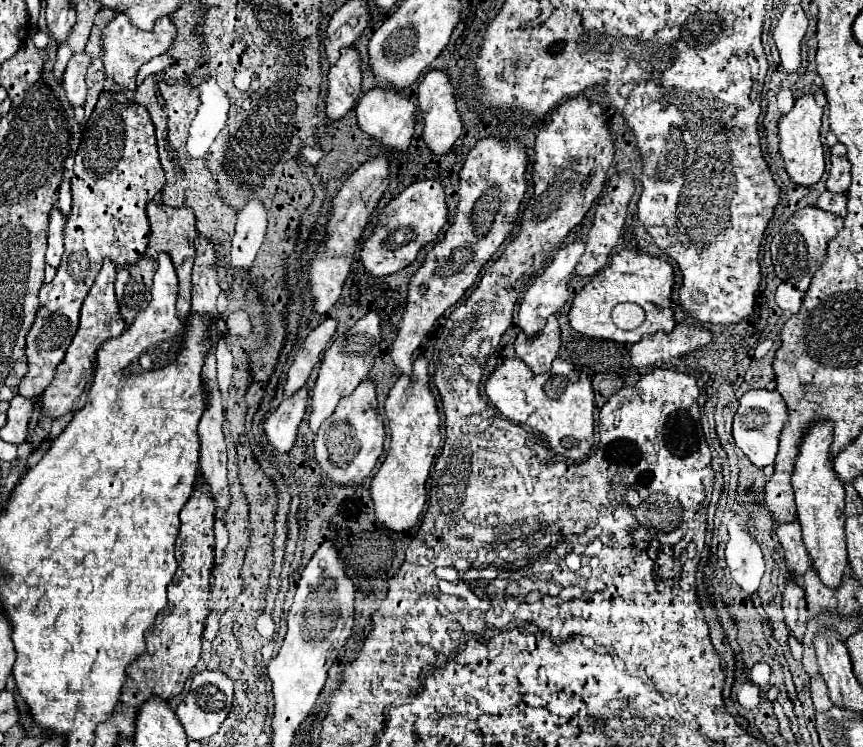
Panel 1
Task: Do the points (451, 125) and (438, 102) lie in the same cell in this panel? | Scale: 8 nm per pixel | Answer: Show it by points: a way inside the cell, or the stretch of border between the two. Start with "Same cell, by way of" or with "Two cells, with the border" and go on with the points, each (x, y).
Same cell, by way of (444, 113)

